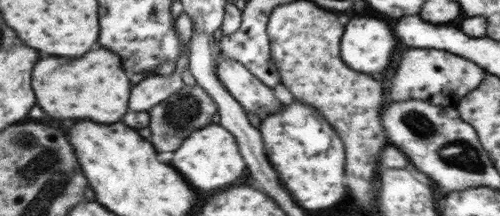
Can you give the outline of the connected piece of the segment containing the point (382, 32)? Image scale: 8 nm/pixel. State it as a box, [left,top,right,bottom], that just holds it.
[341,18,395,74]

